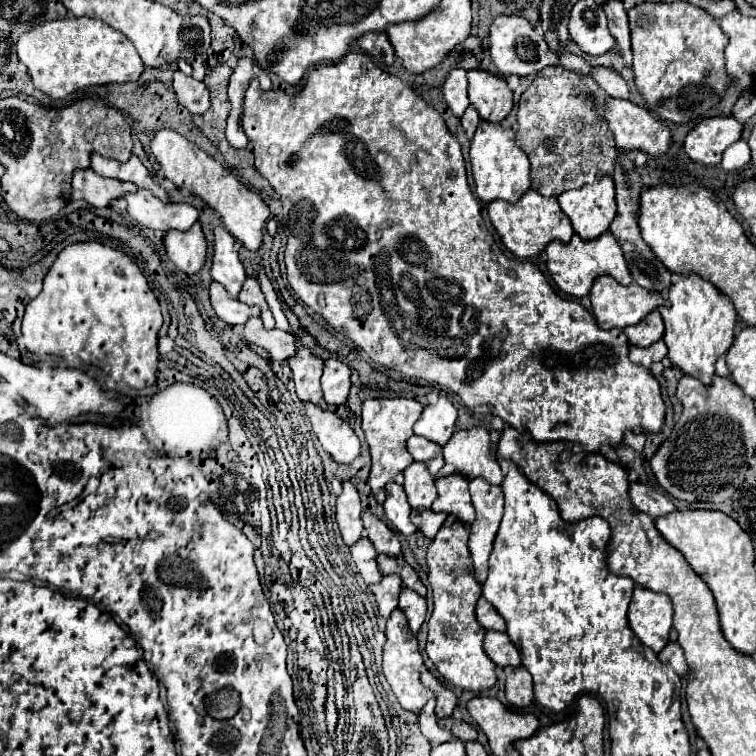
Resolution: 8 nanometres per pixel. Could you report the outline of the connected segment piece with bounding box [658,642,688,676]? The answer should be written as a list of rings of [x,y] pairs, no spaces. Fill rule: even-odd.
[[[670,642],[660,654],[658,654],[658,660],[662,664],[670,664],[674,668],[676,674],[680,676],[686,676],[688,674],[688,666],[686,666],[686,660],[684,660],[684,650],[678,646],[678,642]]]

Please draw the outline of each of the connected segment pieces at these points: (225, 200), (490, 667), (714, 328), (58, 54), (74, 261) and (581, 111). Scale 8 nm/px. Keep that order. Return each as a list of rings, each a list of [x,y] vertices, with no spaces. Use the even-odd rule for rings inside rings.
[[[160,130],[150,140],[150,150],[156,162],[162,166],[164,176],[168,180],[172,180],[178,188],[184,186],[188,192],[202,198],[210,208],[214,208],[220,214],[228,232],[234,238],[238,238],[248,250],[254,252],[260,248],[270,210],[268,204],[256,192],[252,192],[234,174],[230,174],[230,170],[224,164],[208,156],[204,150],[200,150],[196,144],[192,144],[174,130]]]
[[[448,516],[442,530],[436,534],[436,538],[432,540],[432,544],[428,548],[426,560],[428,560],[428,568],[430,568],[428,580],[432,586],[432,594],[434,594],[434,612],[428,622],[426,654],[434,662],[440,676],[450,686],[458,686],[464,690],[486,690],[496,684],[496,672],[494,672],[496,664],[488,658],[488,654],[482,648],[486,630],[478,624],[476,614],[474,614],[474,606],[476,606],[478,598],[482,596],[482,584],[474,578],[474,566],[472,566],[472,558],[470,558],[470,550],[468,550],[468,534],[470,534],[470,524],[464,526],[462,522],[458,522],[458,518]]]
[[[696,274],[690,276],[680,276],[672,288],[670,288],[670,308],[660,308],[660,314],[664,318],[666,334],[664,334],[664,344],[668,346],[668,358],[672,366],[680,368],[684,374],[698,378],[704,386],[710,386],[712,376],[714,376],[714,364],[716,360],[728,352],[728,348],[734,342],[734,326],[736,326],[736,310],[728,298],[722,298],[722,294],[710,284],[702,282]]]
[[[86,16],[52,20],[24,32],[18,40],[18,52],[22,52],[18,58],[28,66],[34,86],[54,100],[62,100],[86,86],[134,82],[144,72],[140,54],[124,34],[102,20],[90,20]]]
[[[76,242],[58,254],[42,292],[26,306],[22,334],[32,354],[76,356],[124,386],[146,388],[156,382],[160,326],[158,298],[132,258],[98,242]]]
[[[560,64],[540,70],[520,98],[516,144],[526,152],[532,164],[532,188],[542,196],[560,196],[566,190],[592,184],[598,174],[612,176],[618,160],[618,148],[610,126],[602,122],[602,104],[598,98],[608,94],[590,78]]]

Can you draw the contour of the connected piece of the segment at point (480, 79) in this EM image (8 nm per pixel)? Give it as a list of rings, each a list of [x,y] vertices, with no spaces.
[[[468,70],[468,97],[486,122],[502,122],[512,110],[512,90],[506,80],[484,70]]]

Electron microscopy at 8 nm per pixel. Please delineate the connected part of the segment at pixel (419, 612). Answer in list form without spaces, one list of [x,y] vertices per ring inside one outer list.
[[[402,588],[398,606],[404,610],[404,614],[408,618],[408,624],[410,624],[410,630],[418,632],[420,626],[424,624],[424,620],[426,620],[426,598],[418,596],[410,588]]]

